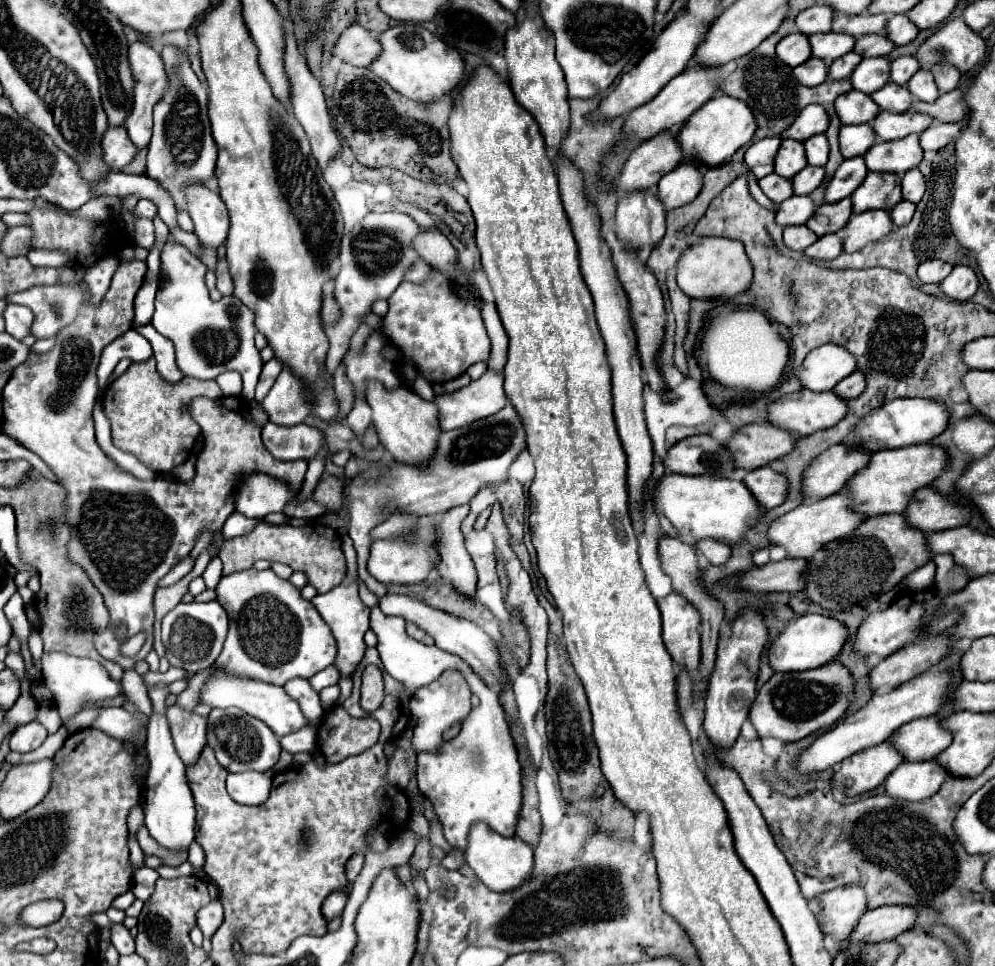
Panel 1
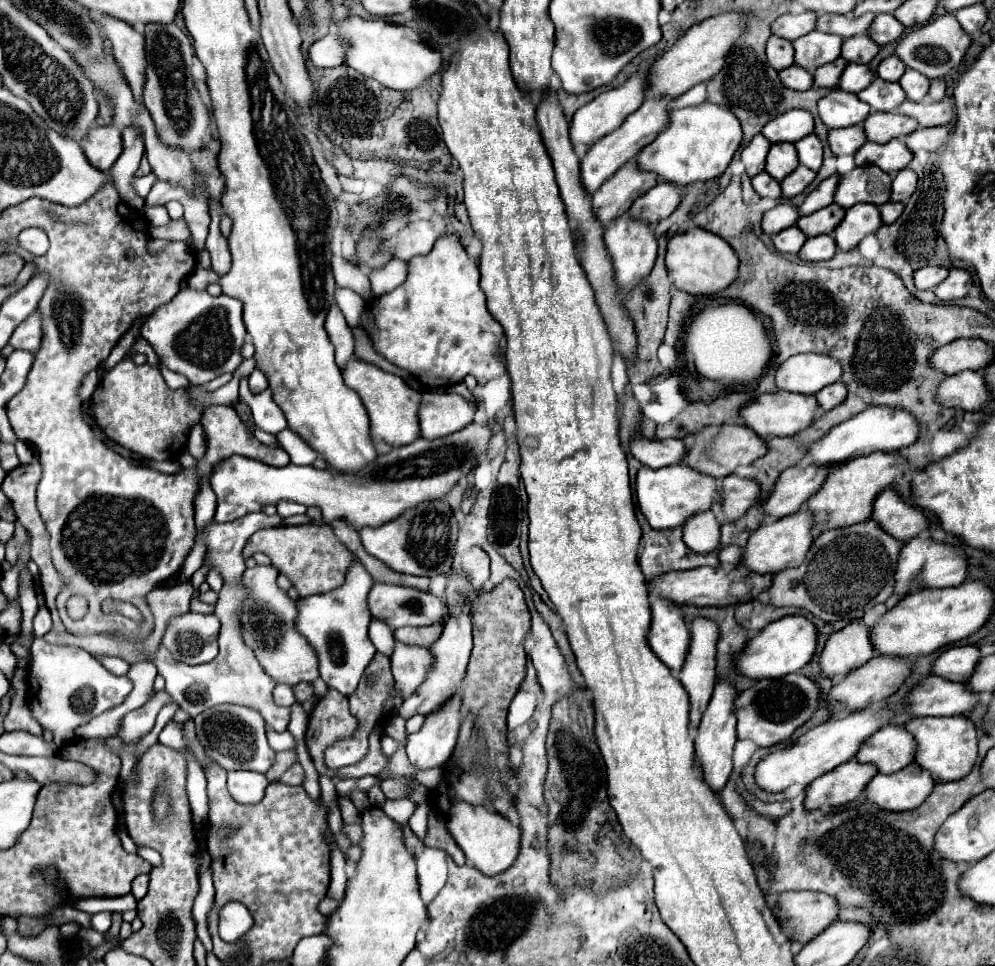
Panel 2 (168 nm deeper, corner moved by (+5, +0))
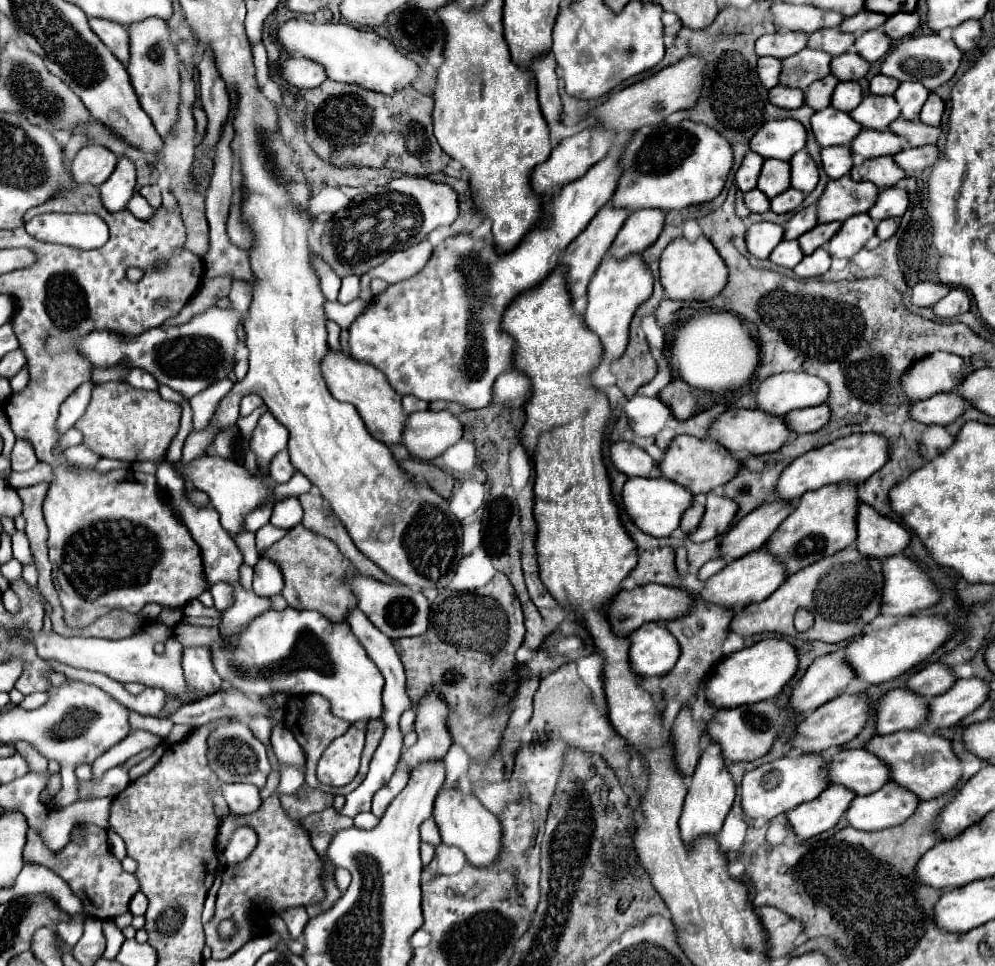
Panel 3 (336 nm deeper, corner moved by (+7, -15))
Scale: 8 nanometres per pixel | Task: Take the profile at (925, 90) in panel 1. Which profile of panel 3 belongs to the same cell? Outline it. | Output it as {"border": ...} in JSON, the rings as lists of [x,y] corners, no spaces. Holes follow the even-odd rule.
{"border":[[[914,81],[914,83],[900,83],[900,87],[894,93],[894,99],[900,103],[902,107],[902,117],[916,121],[920,115],[922,105],[928,99],[928,89],[922,87],[922,83]]]}

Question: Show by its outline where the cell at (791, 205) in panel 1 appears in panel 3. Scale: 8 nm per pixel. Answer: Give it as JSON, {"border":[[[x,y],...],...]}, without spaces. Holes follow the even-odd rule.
{"border":[[[756,223],[746,233],[748,251],[758,259],[768,259],[768,255],[782,239],[784,239],[784,227],[776,223]]]}

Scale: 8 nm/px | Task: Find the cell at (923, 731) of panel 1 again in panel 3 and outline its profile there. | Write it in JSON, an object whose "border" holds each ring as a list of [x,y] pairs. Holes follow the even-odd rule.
{"border":[[[842,749],[828,763],[830,781],[868,795],[890,781],[890,767],[866,749]]]}

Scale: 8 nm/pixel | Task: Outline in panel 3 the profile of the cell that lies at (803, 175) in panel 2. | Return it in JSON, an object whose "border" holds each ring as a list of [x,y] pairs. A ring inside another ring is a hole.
{"border":[[[790,187],[788,191],[784,191],[784,193],[780,193],[778,197],[772,199],[772,203],[770,203],[772,207],[770,209],[774,213],[788,213],[788,211],[798,209],[802,201],[804,201],[804,193],[798,191],[798,189],[794,189],[794,187]]]}

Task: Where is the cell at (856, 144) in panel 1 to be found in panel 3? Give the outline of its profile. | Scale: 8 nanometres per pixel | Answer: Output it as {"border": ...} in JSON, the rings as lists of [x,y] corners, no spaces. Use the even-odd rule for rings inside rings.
{"border":[[[846,145],[822,149],[822,167],[830,179],[840,179],[852,169],[852,151]]]}

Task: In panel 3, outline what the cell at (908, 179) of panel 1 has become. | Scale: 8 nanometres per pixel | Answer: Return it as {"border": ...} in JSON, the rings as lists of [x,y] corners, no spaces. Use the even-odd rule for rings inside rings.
{"border":[[[894,185],[878,195],[878,201],[868,211],[868,215],[878,223],[888,217],[902,217],[906,209],[908,209],[908,191],[904,185]]]}

